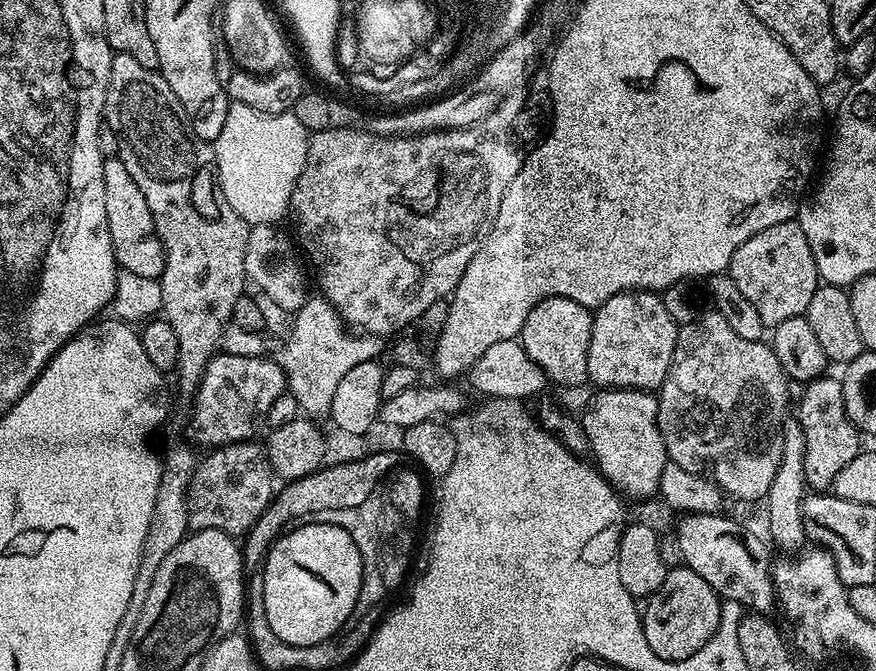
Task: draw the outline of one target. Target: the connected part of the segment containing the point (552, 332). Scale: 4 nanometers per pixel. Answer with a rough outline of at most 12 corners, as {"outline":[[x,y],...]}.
{"outline":[[551,296],[520,341],[545,377],[588,377],[591,309]]}

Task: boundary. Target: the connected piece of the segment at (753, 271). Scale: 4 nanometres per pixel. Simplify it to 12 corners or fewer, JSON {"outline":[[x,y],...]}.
{"outline":[[799,223],[734,250],[727,275],[765,326],[803,316],[818,287]]}

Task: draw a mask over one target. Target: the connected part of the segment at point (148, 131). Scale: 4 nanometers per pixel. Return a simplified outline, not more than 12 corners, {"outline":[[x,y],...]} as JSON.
{"outline":[[115,53],[104,120],[164,243],[174,376],[195,393],[245,295],[249,225],[170,82]]}

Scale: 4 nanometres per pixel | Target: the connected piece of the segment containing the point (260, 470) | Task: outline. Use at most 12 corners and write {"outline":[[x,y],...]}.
{"outline":[[253,442],[216,446],[188,487],[188,526],[243,537],[274,495]]}

